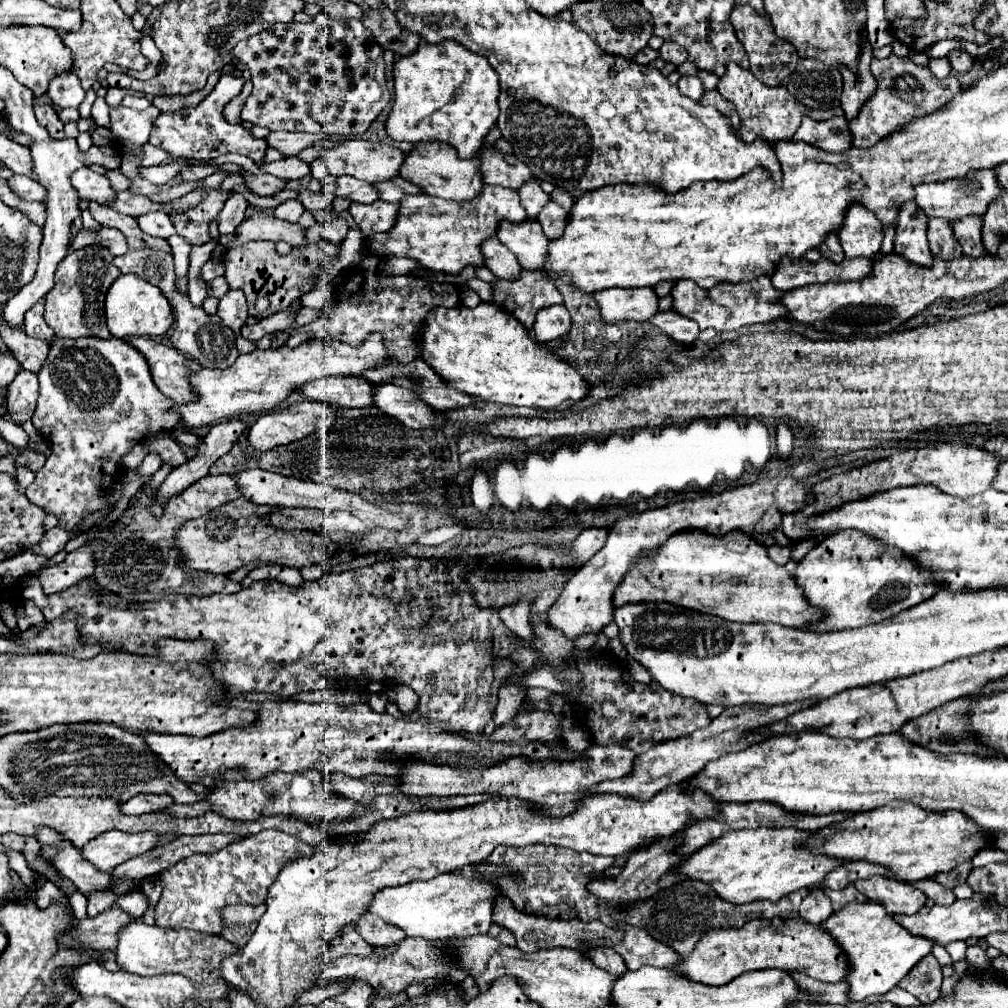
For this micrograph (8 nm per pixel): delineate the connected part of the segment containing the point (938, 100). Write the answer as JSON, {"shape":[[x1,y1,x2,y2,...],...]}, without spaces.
{"shape":[[890,54,884,60,872,58,870,72,878,82,878,88,874,96,860,108,858,116,850,120,850,134,852,134,852,146,868,148,874,146,880,138,888,136,896,126,906,124,914,118,930,114,930,110,938,110,950,100,956,92,960,92,960,82,954,74,950,74,944,80,938,80,930,72,926,72,926,66,914,64,908,58,900,58,896,54]]}

